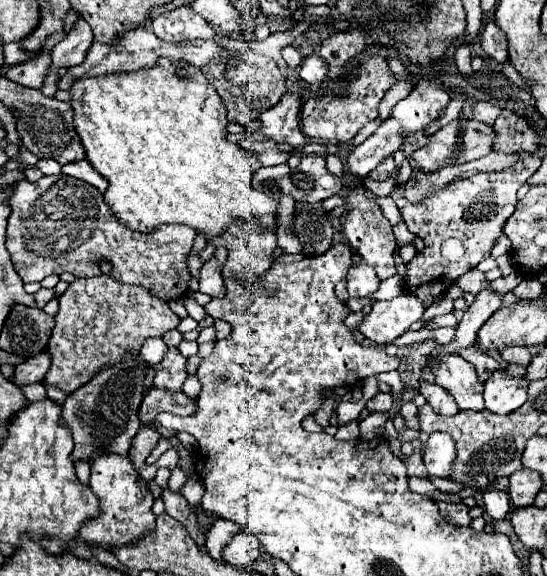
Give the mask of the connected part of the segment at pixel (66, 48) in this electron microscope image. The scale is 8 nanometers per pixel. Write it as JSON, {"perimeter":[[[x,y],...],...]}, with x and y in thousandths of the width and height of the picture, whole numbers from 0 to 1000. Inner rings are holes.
{"perimeter":[[[146,35],[139,42],[139,52],[124,56],[121,66],[99,80],[95,87],[95,111],[80,132],[80,146],[73,149],[73,160],[88,170],[95,170],[102,163],[102,132],[110,118],[132,118],[139,111],[150,111],[157,101],[161,83],[168,80],[172,66],[168,66],[168,49],[161,45],[161,38]]]}

